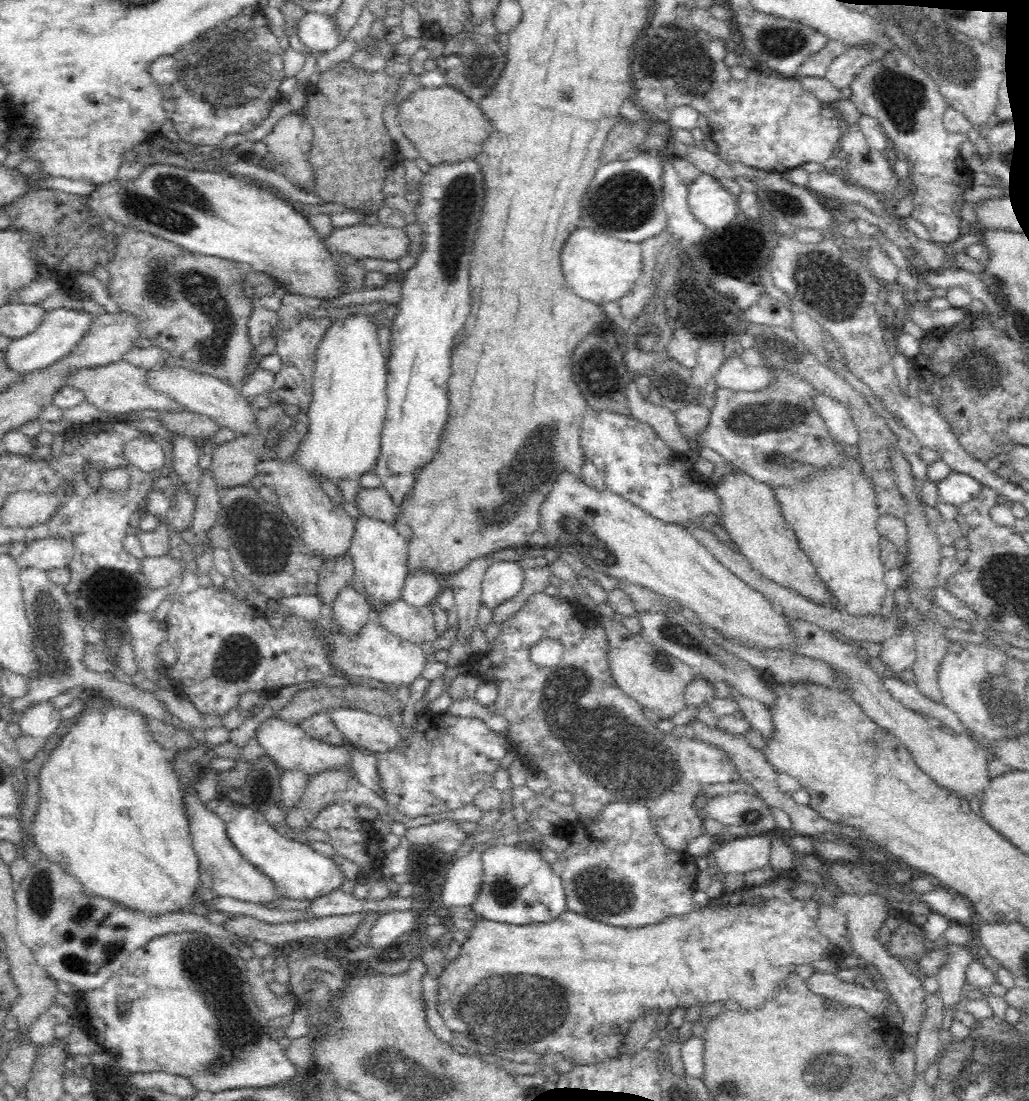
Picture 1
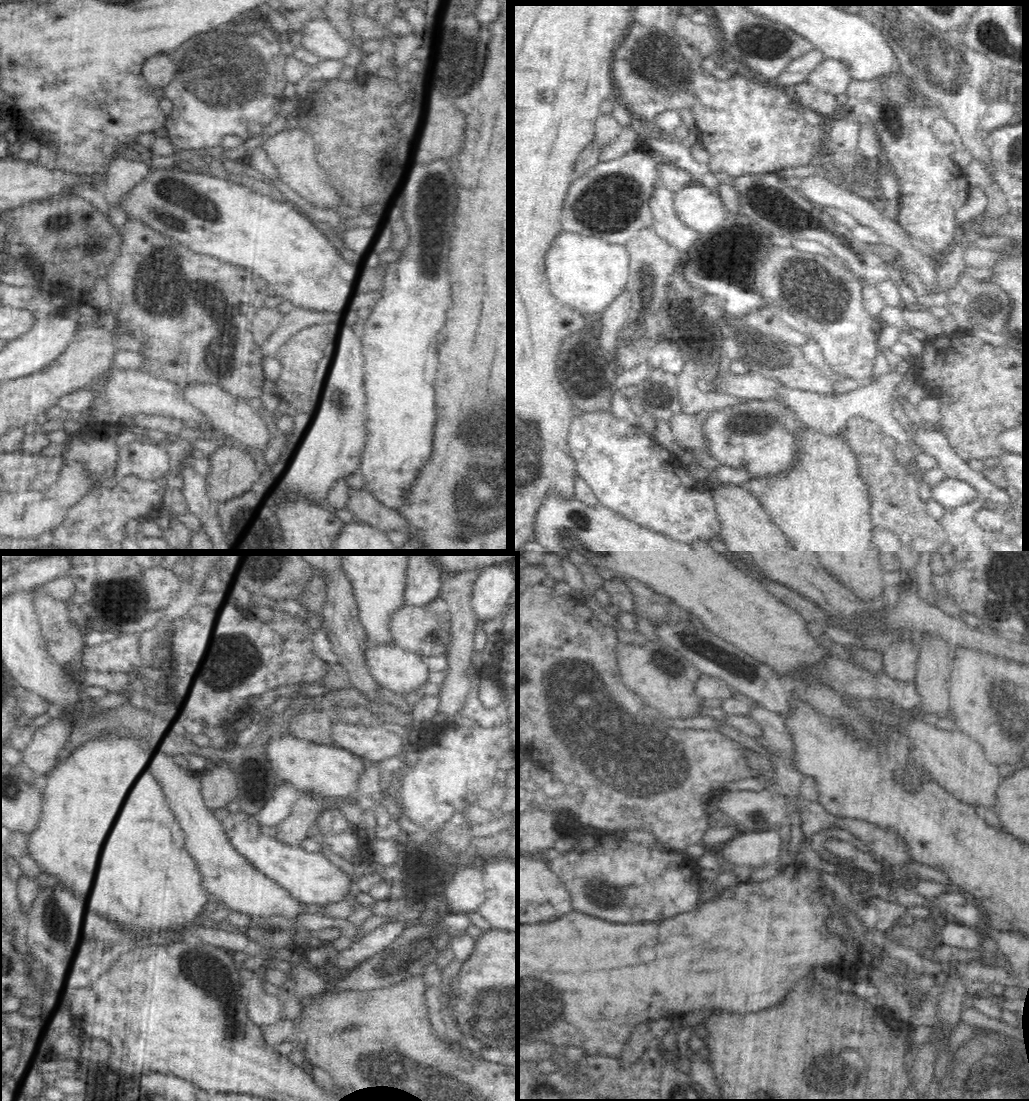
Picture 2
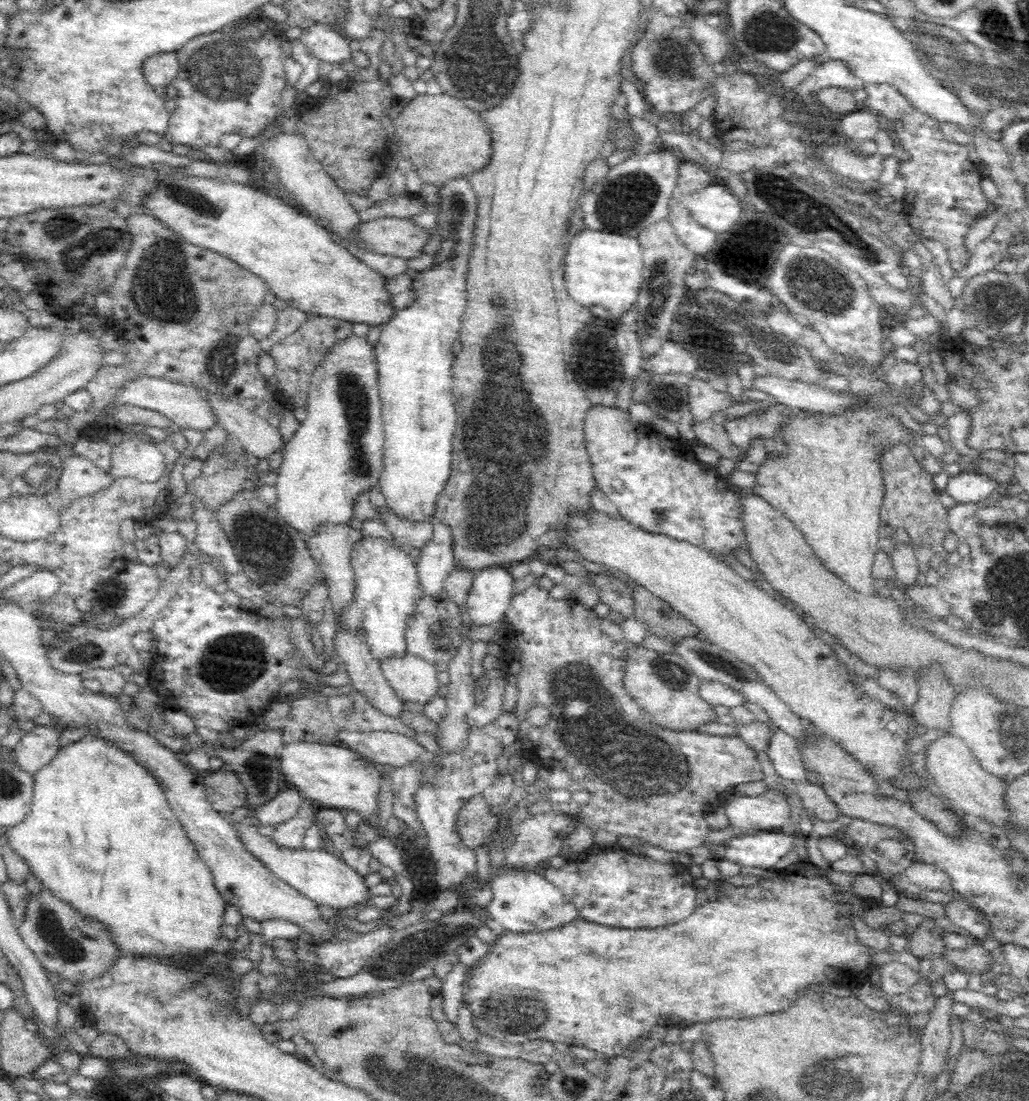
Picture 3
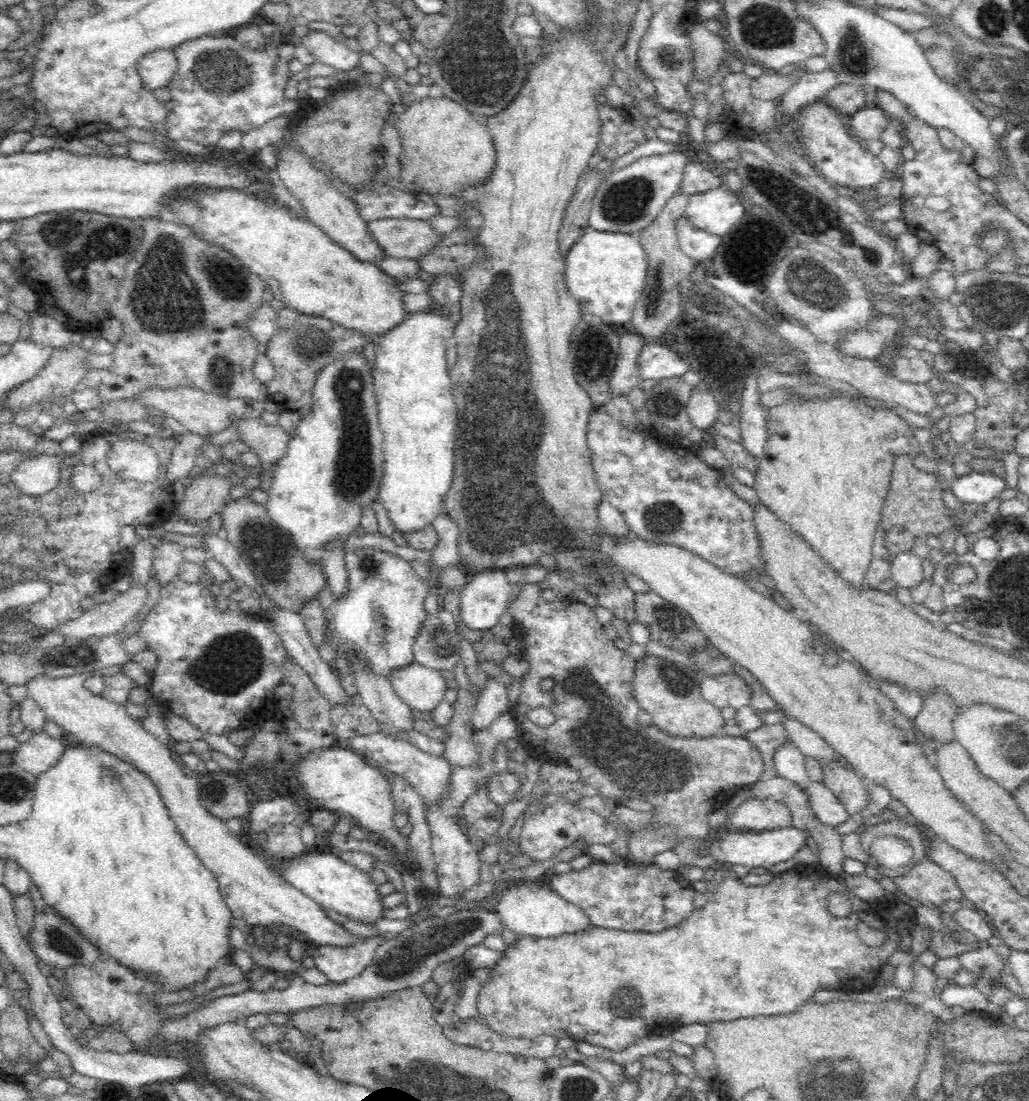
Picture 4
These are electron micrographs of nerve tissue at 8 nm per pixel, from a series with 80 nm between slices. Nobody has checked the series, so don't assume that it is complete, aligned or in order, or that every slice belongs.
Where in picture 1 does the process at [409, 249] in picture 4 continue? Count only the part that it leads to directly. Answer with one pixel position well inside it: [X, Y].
[379, 241]

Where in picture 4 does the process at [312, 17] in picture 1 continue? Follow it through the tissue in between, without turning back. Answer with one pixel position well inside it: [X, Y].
[321, 43]

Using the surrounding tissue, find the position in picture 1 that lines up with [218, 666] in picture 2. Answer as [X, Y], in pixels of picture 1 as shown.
[226, 665]

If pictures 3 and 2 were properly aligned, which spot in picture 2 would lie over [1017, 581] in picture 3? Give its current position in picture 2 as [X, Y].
[1020, 578]

